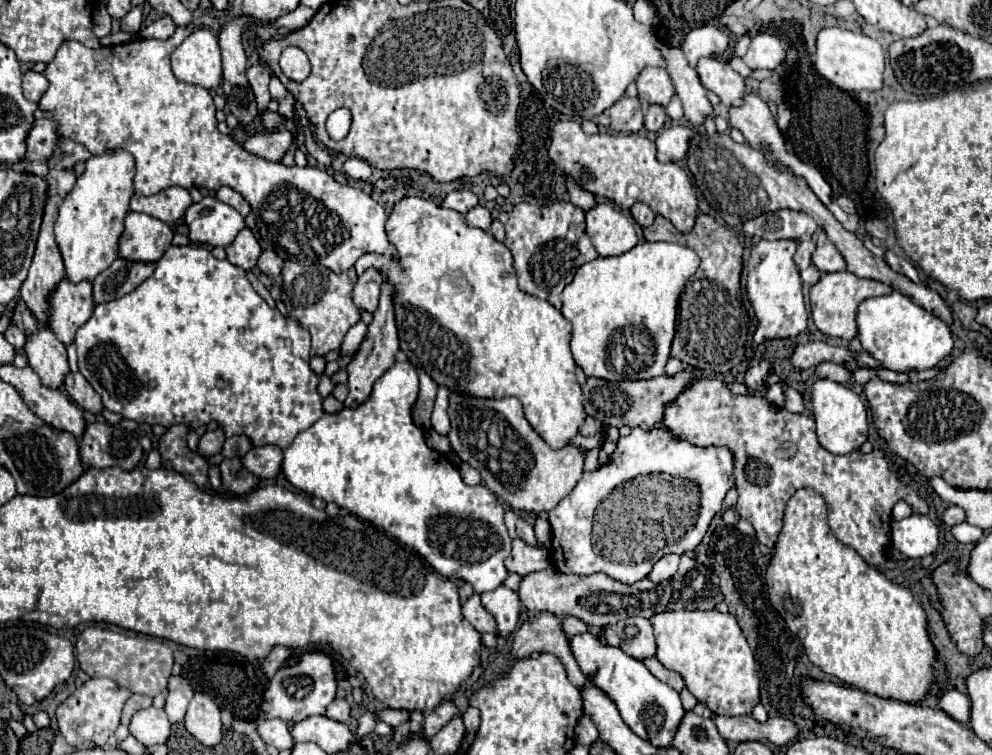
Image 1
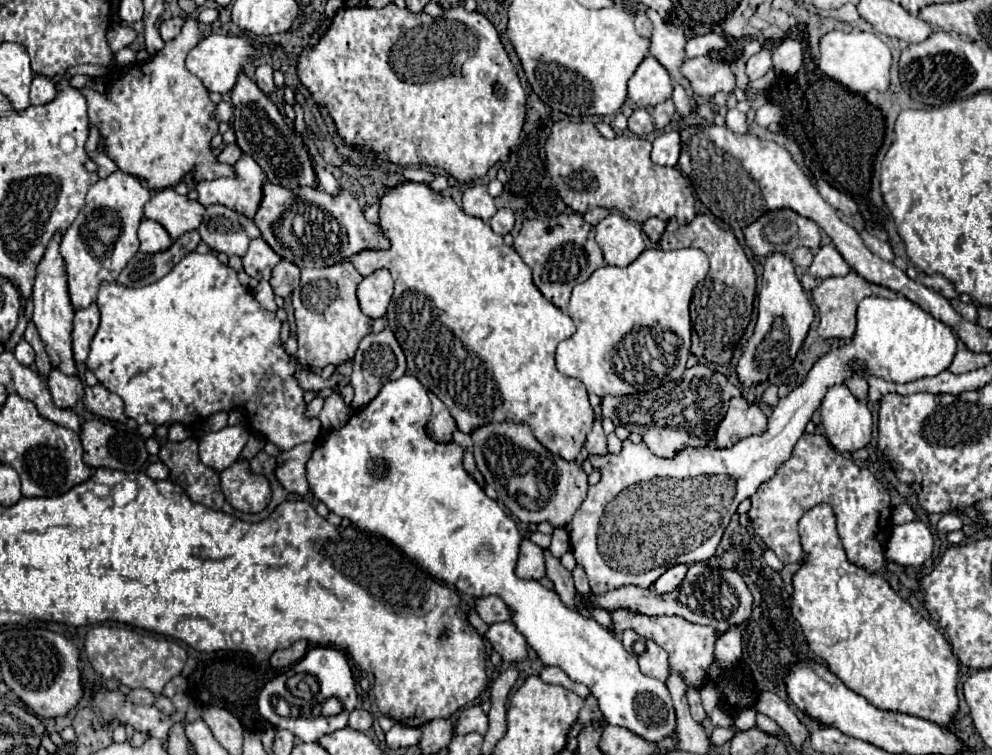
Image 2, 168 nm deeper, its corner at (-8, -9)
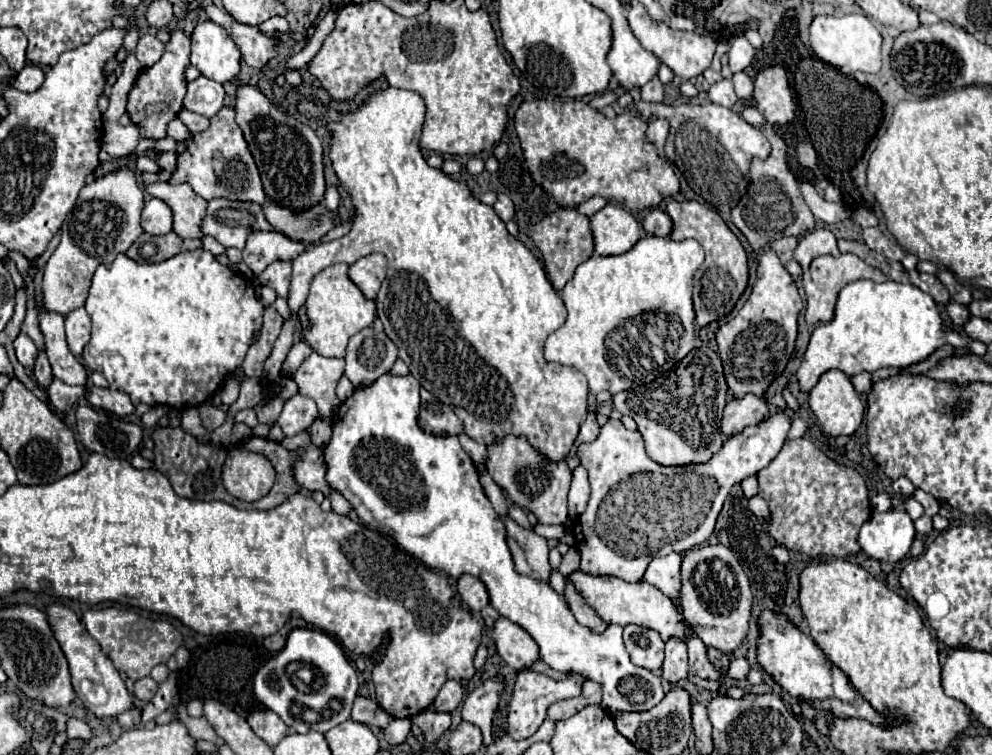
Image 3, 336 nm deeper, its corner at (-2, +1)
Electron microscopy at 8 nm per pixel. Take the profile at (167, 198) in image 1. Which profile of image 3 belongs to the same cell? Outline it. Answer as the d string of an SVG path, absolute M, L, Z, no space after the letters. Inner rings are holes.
M154 182L146 186L146 192L152 198L164 200L172 210L172 230L182 238L202 238L200 222L206 216L206 200L200 198L190 184L170 184Z

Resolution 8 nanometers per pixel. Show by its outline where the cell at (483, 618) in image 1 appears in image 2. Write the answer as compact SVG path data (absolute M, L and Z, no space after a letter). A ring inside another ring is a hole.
M512 622L492 624L486 632L486 638L494 646L494 650L502 656L504 662L524 662L528 658L528 646L524 636L514 628Z

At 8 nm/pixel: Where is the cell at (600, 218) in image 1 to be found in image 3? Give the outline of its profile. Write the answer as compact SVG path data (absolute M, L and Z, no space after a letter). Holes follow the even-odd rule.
M606 204L590 218L594 234L594 252L598 256L614 256L628 252L640 240L640 224L636 218L616 204Z

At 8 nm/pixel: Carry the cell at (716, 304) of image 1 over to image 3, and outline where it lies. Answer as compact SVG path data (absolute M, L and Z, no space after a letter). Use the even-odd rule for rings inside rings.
M670 200L666 204L666 212L674 222L672 238L694 238L702 244L706 252L706 260L702 268L698 268L694 276L694 312L696 312L696 326L706 328L710 322L722 320L728 316L738 298L744 294L748 286L748 260L746 252L740 244L740 240L732 234L732 230L726 226L726 222L718 216L718 212L702 206L696 200Z

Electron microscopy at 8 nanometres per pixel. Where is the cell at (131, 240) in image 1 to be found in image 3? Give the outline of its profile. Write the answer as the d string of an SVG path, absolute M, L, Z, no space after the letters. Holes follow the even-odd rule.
M152 198L146 202L142 210L142 230L154 236L162 236L172 230L172 214L162 200Z

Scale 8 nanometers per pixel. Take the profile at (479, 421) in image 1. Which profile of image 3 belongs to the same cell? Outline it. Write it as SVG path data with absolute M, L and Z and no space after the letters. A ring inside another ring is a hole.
M510 434L498 442L488 444L488 456L484 466L492 480L504 490L504 494L508 494L508 498L516 506L534 512L540 524L562 524L566 520L566 496L572 482L572 470L564 460L548 460L528 442L528 438Z

